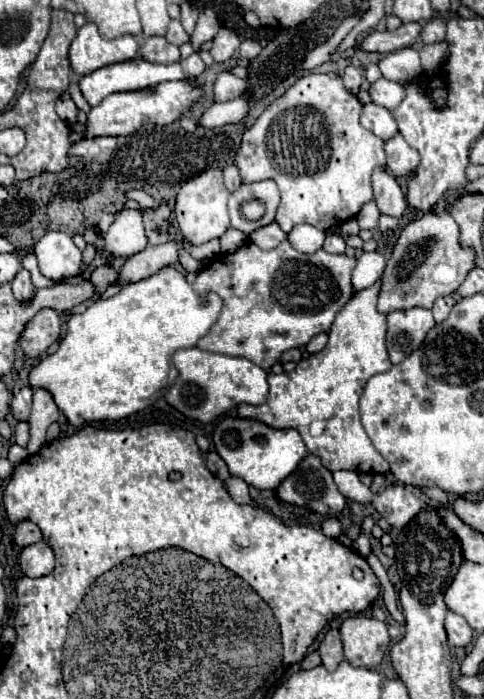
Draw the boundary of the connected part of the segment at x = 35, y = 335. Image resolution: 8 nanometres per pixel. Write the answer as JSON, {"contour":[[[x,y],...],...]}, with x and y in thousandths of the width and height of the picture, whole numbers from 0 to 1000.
{"contour":[[[107,441],[83,443],[50,469],[41,495],[58,512],[79,512],[124,481],[124,455]]]}

